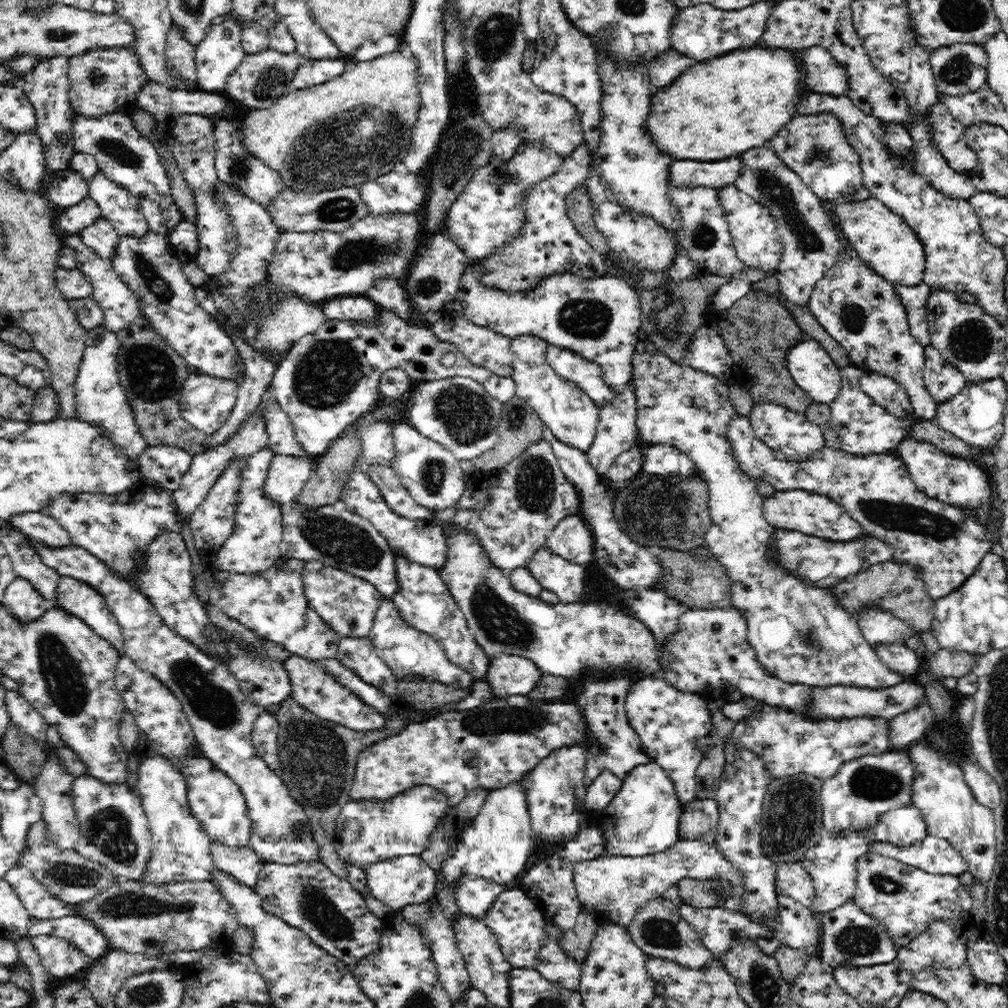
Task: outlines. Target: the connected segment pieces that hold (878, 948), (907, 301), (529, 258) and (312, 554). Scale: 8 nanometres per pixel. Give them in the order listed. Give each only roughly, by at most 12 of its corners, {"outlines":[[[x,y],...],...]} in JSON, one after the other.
{"outlines":[[[850,900],[821,923],[822,962],[883,965],[900,948]],[[892,283],[906,307],[912,336],[920,344],[931,344],[927,306],[932,289]],[[582,143],[521,196],[524,226],[484,258],[484,286],[534,292],[552,274],[608,275],[566,216]],[[342,501],[282,506],[281,559],[318,560],[399,592],[396,558]]]}

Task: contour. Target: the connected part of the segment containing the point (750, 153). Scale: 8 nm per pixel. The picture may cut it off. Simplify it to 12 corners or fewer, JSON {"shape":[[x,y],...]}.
{"shape":[[768,144],[733,185],[776,219],[772,276],[809,310],[845,245],[823,200]]}

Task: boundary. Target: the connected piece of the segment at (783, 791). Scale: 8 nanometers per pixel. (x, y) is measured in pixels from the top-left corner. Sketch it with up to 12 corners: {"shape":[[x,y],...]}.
{"shape":[[775,780],[765,793],[767,858],[799,862],[827,834],[822,781]]}

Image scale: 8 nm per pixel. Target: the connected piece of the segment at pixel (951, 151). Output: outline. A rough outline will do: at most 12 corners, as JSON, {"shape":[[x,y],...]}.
{"shape":[[942,102],[928,120],[948,166],[971,175],[977,156]]}

